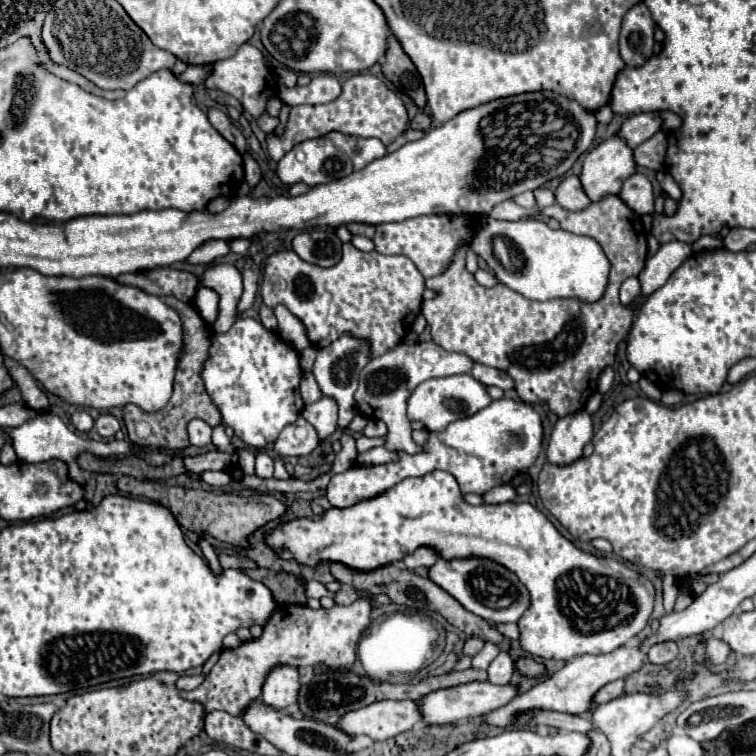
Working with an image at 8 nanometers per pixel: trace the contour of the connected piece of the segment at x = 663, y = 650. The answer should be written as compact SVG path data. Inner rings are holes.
M663 641L663 643L655 643L649 647L647 651L647 659L655 665L665 665L671 663L677 657L677 643L675 641Z

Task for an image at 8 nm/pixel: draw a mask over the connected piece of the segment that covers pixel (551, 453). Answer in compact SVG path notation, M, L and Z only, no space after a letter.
M579 411L559 419L551 431L547 445L547 461L553 465L569 465L583 455L583 447L593 437L593 423L587 411Z

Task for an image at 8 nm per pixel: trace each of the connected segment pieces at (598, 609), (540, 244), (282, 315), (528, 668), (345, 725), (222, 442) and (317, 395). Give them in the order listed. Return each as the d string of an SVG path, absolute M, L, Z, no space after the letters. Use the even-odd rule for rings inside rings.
M447 471L427 473L427 477L407 477L399 485L387 489L379 497L371 497L371 501L357 501L347 509L331 507L323 511L319 519L297 517L277 527L269 529L265 535L265 545L281 559L297 561L299 565L307 565L317 569L321 563L339 561L349 569L359 569L367 573L367 569L379 569L383 565L391 565L401 561L407 553L427 545L439 553L439 557L451 559L491 559L509 571L513 571L519 581L531 593L531 607L525 617L519 619L521 631L521 647L543 659L561 659L569 661L577 655L585 653L609 653L621 645L625 645L631 637L635 637L647 623L653 611L653 585L625 567L617 559L611 557L595 557L577 549L571 541L567 541L555 525L531 503L527 501L509 501L501 505L469 505L463 499L459 483Z
M479 215L477 223L479 229L475 231L471 249L481 259L485 259L497 281L509 289L531 301L577 297L581 301L593 303L603 295L611 265L595 239L573 235L563 229L553 231L545 221L533 217L519 221L499 221L489 215ZM499 249L501 253L495 253Z
M277 305L273 309L277 321L279 321L279 335L297 351L309 347L309 339L307 339L307 333L305 333L305 327L303 323L285 307L285 305Z
M519 657L515 659L515 669L525 675L525 677L543 677L545 675L545 665L537 663L531 657Z
M377 701L345 713L337 727L349 735L367 735L375 741L395 737L421 721L415 701Z
M219 423L219 425L213 427L213 445L215 445L219 451L227 451L227 453L235 451L233 445L231 445L231 439L225 435L225 425L223 425L223 423Z
M303 373L303 381L301 381L301 397L305 401L305 405L319 401L323 395L319 391L319 385L313 377L313 373Z

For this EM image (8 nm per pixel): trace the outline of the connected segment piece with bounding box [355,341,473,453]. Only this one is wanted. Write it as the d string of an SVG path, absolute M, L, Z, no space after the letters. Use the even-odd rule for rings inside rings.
M433 341L429 343L417 343L417 345L407 345L399 343L395 349L387 351L385 355L371 359L361 375L359 375L359 389L355 393L357 409L373 419L381 419L387 425L387 437L385 437L385 447L389 451L405 451L405 453L417 453L421 451L419 445L409 437L411 421L405 415L407 399L413 393L413 389L433 377L447 377L447 375L457 375L457 373L469 373L473 361L463 355L463 353L451 353L435 345Z

